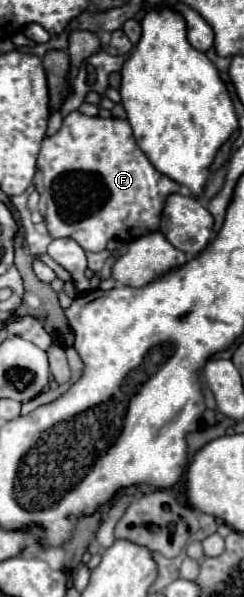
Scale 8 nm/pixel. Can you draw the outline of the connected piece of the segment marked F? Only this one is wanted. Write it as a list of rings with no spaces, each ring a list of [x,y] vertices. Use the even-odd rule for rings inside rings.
[[[75,110],[63,118],[61,128],[53,136],[45,136],[37,158],[35,190],[41,196],[39,212],[45,216],[45,224],[53,238],[73,238],[83,250],[101,252],[113,238],[133,242],[145,234],[159,230],[165,198],[179,192],[179,184],[153,168],[153,164],[135,144],[127,120],[99,116],[91,118]]]

